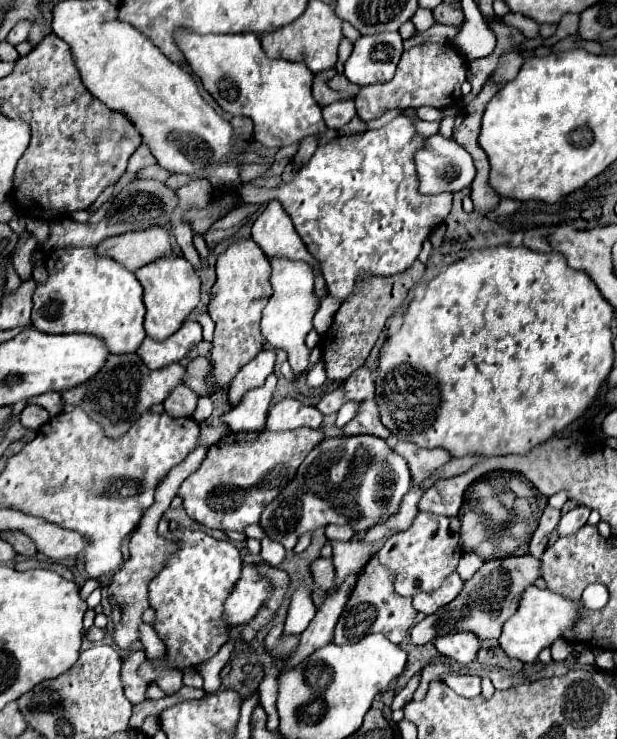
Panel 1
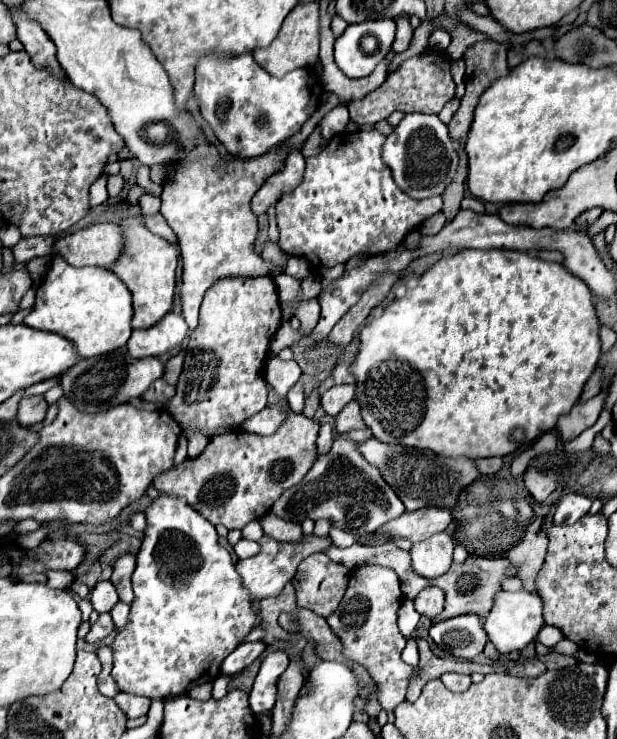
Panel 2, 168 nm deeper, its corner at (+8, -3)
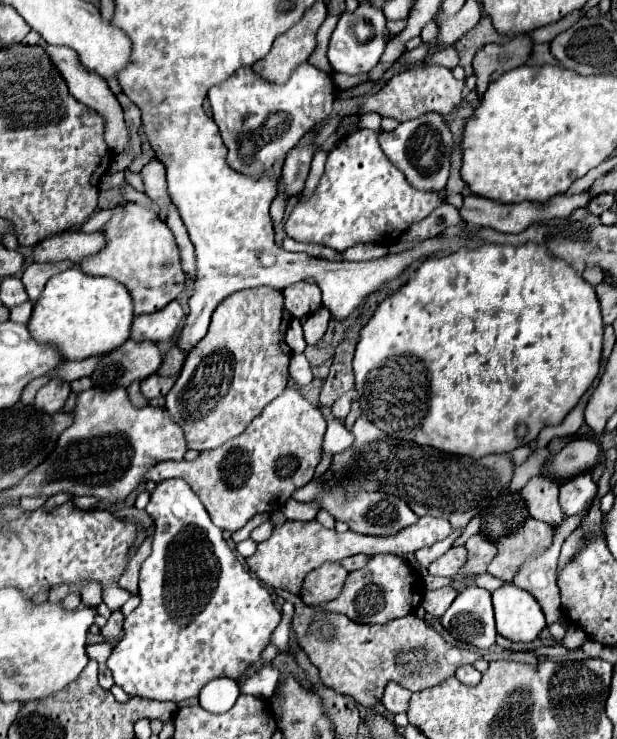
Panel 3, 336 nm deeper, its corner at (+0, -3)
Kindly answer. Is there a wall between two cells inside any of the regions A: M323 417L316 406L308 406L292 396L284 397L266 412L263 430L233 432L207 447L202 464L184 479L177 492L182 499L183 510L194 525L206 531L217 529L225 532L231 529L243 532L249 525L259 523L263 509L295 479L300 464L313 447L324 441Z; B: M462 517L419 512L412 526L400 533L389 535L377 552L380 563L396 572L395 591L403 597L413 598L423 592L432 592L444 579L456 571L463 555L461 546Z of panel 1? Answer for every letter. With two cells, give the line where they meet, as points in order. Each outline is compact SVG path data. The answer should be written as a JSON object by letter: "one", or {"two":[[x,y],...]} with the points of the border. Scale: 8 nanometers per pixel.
{"A":{"two":[[321,426],[312,428],[305,425],[283,431],[263,430]]},"B":"one"}

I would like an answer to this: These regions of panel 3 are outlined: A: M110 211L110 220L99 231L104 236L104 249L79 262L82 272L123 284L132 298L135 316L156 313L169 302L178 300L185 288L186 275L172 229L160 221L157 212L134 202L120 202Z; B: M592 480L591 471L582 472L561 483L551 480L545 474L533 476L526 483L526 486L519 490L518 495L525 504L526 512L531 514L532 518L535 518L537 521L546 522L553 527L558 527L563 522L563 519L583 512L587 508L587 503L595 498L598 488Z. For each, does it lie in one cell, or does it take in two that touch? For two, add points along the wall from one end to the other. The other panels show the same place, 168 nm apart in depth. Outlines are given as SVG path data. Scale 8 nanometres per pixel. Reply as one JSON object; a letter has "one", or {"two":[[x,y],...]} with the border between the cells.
{"A":"one","B":{"two":[[559,483],[557,489],[558,504],[563,518]]}}

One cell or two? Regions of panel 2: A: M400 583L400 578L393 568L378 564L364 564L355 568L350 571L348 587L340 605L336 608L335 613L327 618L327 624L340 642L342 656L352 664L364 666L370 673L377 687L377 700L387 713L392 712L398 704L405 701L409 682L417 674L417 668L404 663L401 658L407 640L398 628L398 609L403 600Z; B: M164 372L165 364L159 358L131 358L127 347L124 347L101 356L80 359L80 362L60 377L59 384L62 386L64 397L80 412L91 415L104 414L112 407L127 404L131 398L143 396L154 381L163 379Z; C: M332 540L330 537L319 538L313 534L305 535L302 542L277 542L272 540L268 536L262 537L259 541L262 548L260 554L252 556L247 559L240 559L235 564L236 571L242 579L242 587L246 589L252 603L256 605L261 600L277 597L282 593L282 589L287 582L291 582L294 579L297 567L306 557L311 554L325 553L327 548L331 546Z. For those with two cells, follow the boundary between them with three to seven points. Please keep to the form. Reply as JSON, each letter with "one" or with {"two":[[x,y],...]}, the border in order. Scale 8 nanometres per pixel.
{"A":"one","B":"one","C":"one"}

